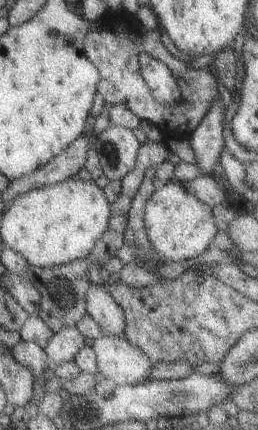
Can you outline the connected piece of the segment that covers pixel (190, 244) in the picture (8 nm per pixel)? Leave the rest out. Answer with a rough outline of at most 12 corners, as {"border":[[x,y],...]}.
{"border":[[177,180],[154,188],[143,230],[155,254],[181,262],[218,232],[211,208]]}

